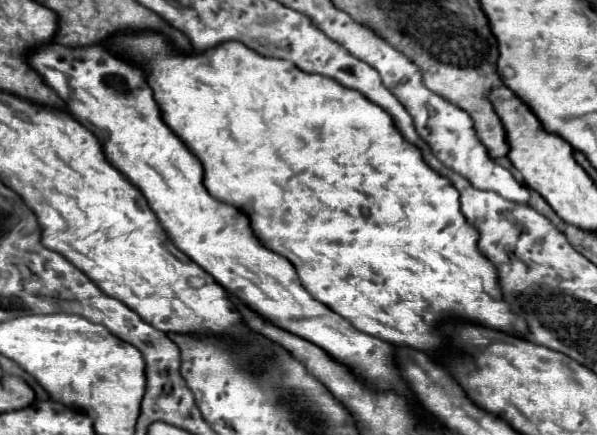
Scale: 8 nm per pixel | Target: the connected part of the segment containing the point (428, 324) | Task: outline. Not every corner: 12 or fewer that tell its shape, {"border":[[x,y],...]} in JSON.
{"border":[[123,31],[209,195],[429,355],[527,331],[459,193],[361,93]]}

